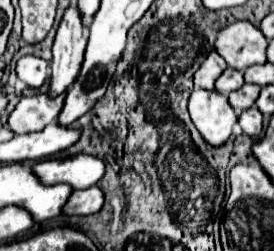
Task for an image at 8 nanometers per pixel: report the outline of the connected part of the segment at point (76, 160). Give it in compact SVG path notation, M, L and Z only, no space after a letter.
M74 155L64 159L44 159L34 165L34 175L42 185L68 183L72 189L88 189L104 175L104 161L88 161L90 155Z

